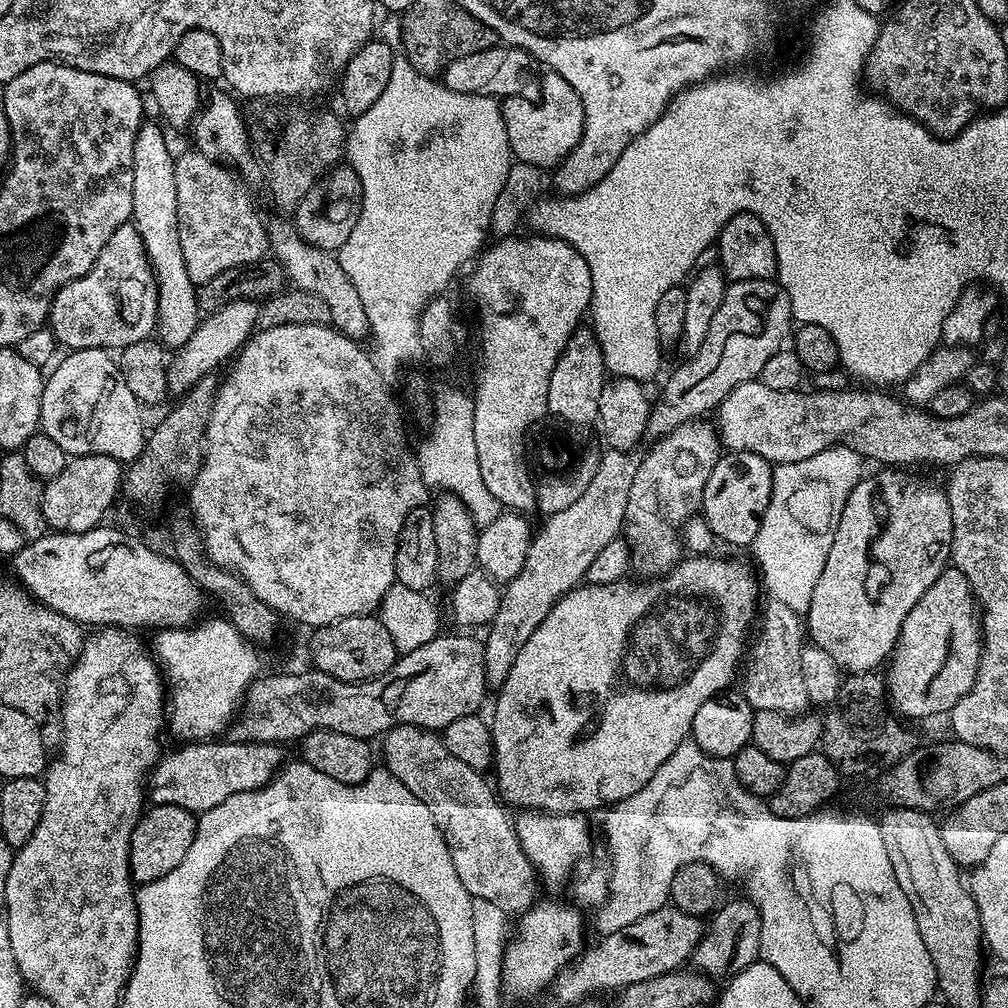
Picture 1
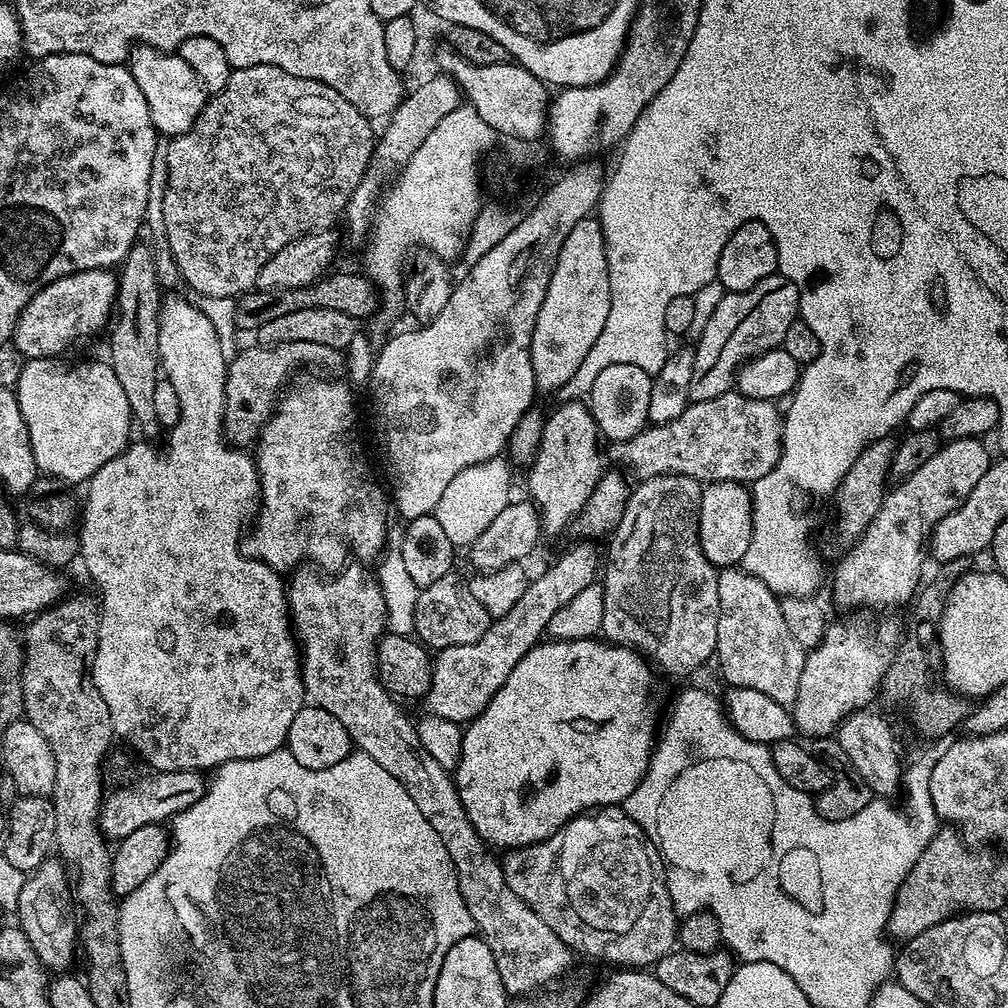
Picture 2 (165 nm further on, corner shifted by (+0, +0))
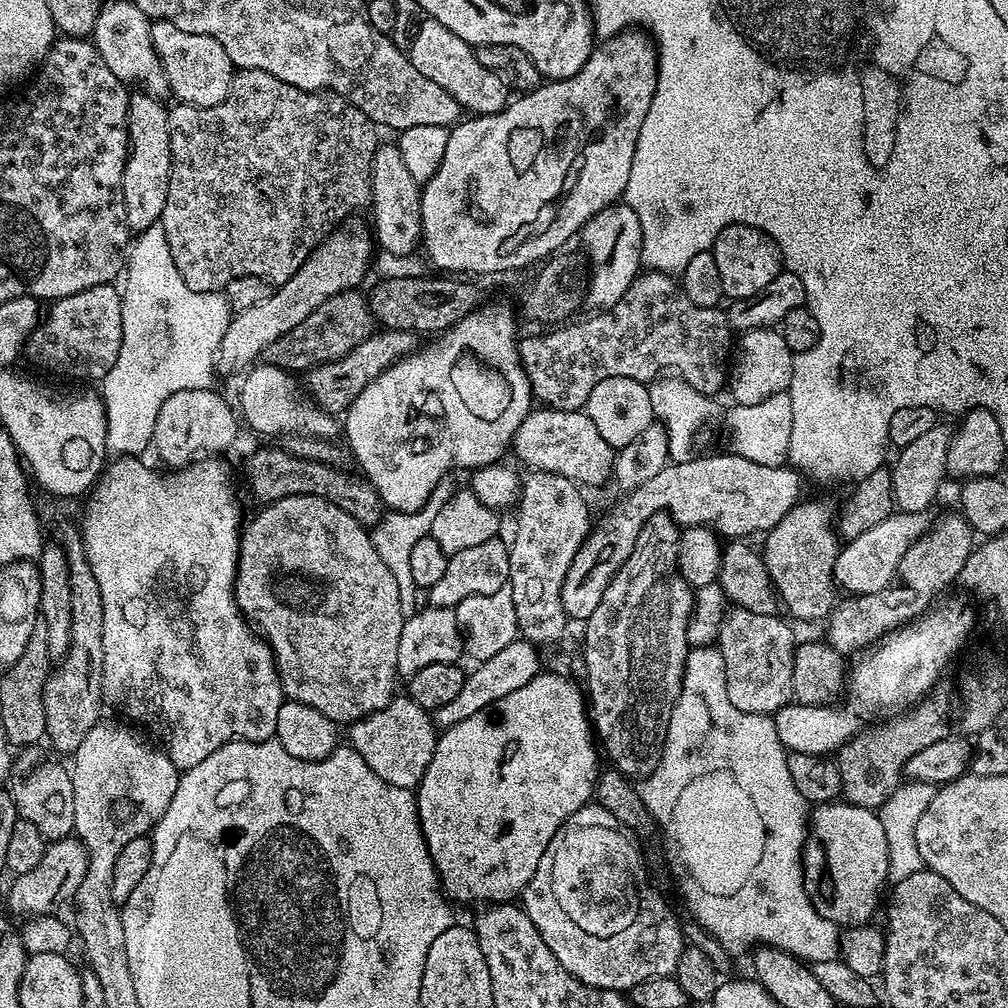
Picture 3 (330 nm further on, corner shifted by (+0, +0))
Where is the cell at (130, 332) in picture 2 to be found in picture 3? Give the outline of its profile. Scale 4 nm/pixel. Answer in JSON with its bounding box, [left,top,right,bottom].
[122,90,170,233]

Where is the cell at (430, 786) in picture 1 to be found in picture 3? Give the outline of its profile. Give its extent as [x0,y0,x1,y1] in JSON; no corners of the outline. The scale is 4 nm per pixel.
[522,806,686,993]

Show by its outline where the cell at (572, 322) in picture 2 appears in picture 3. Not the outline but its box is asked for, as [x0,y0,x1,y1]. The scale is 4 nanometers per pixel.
[578,202,642,310]

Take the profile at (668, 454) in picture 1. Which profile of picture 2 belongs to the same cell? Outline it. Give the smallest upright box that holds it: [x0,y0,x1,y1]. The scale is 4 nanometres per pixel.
[602,476,718,676]

